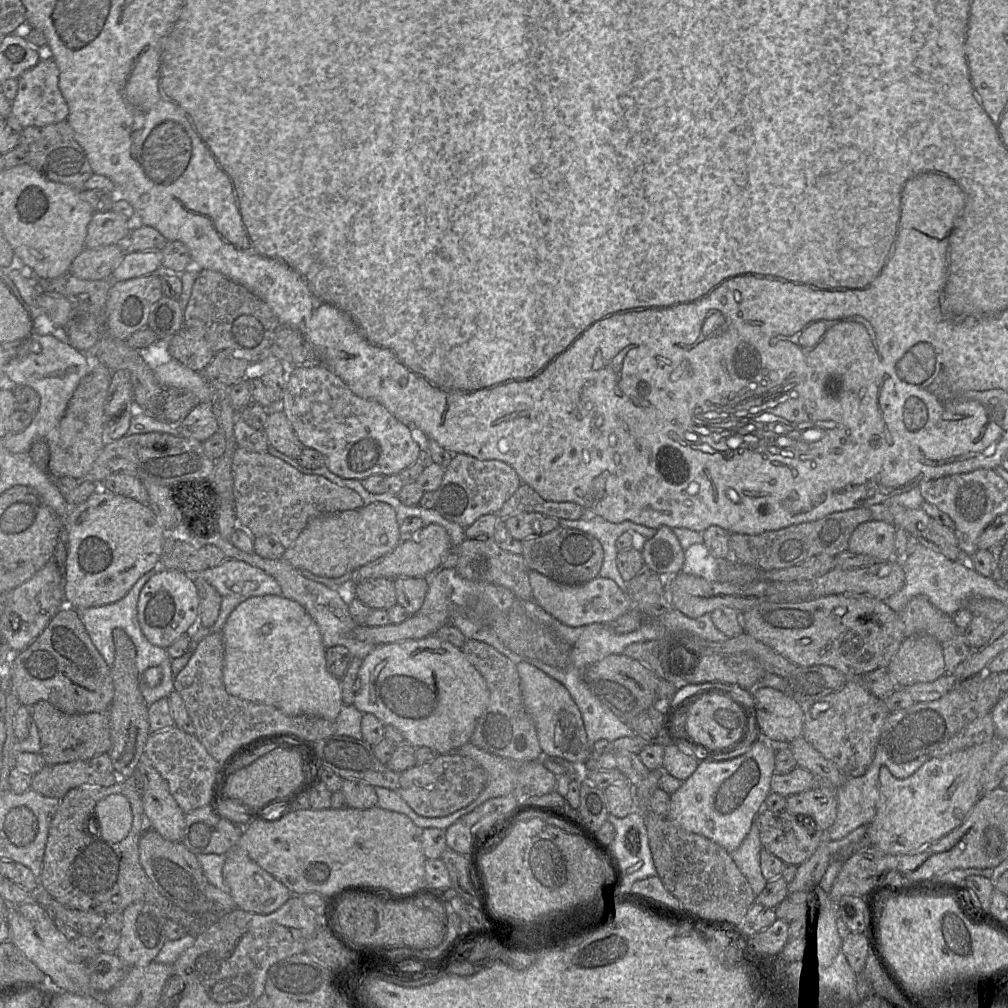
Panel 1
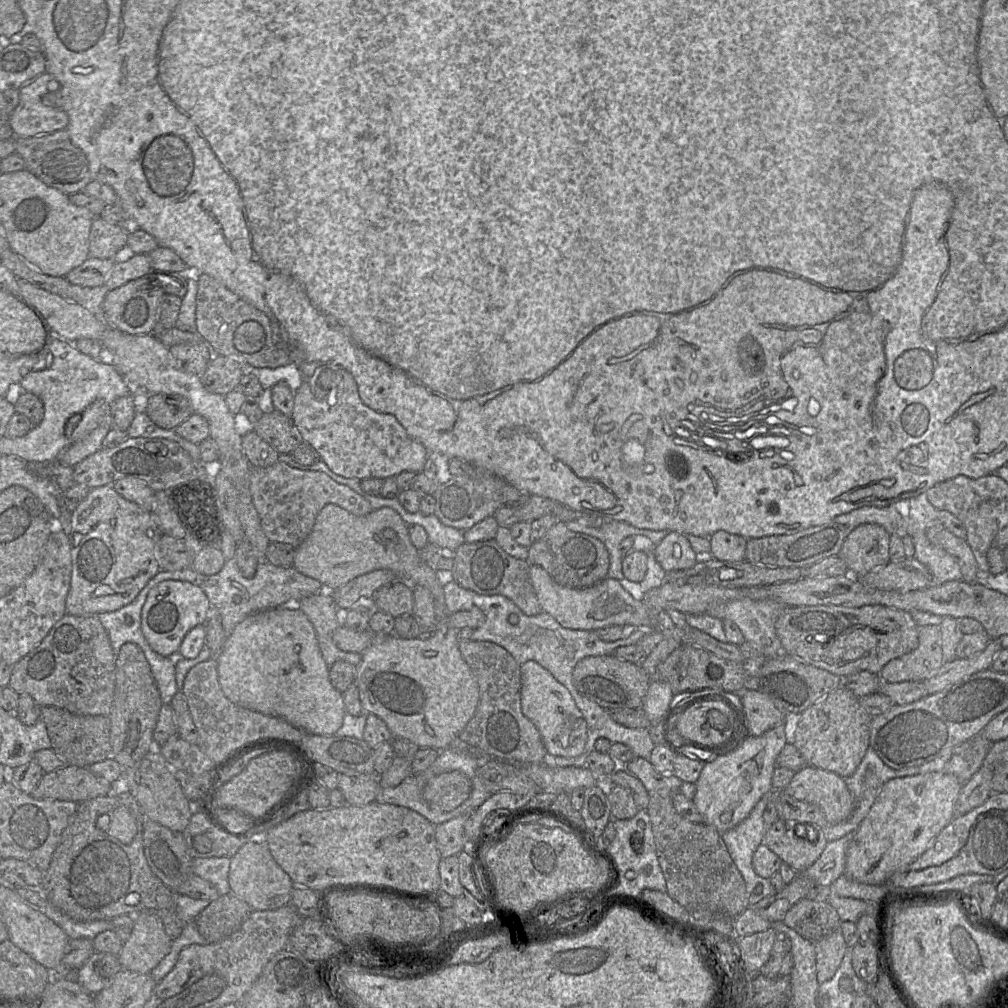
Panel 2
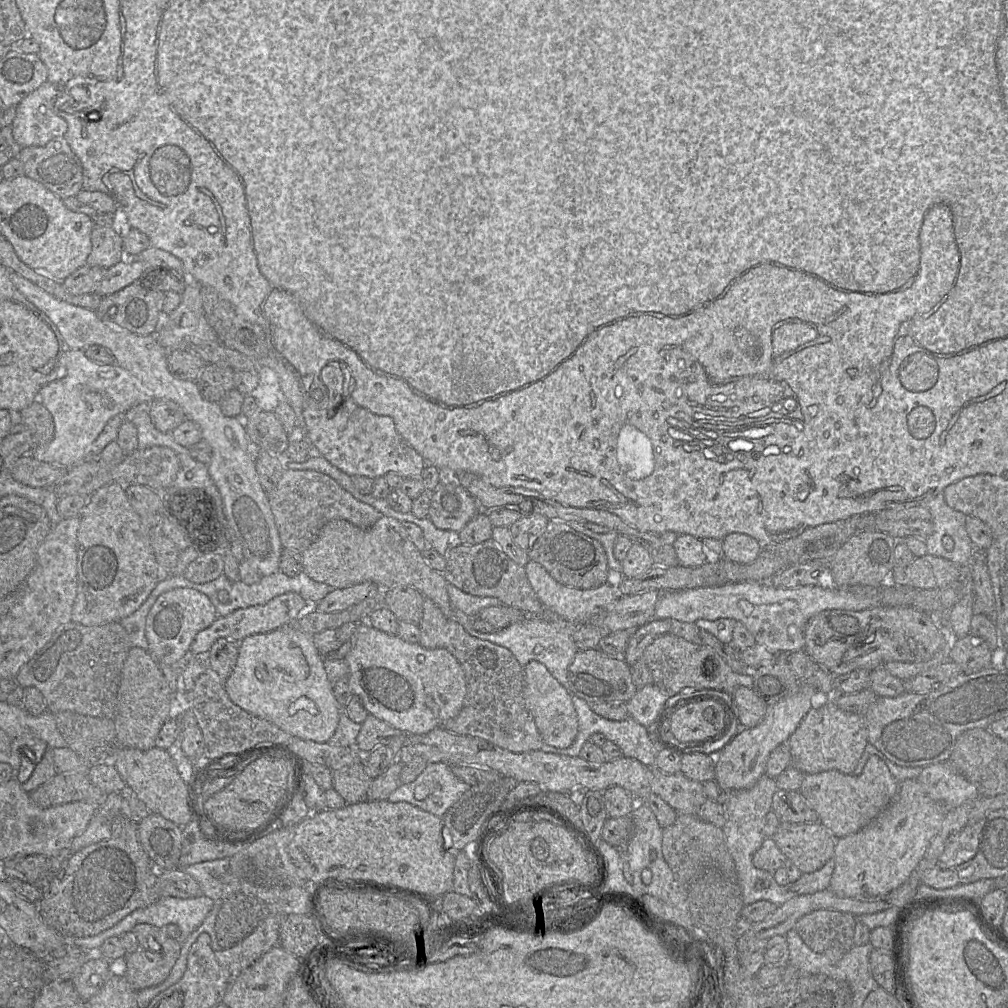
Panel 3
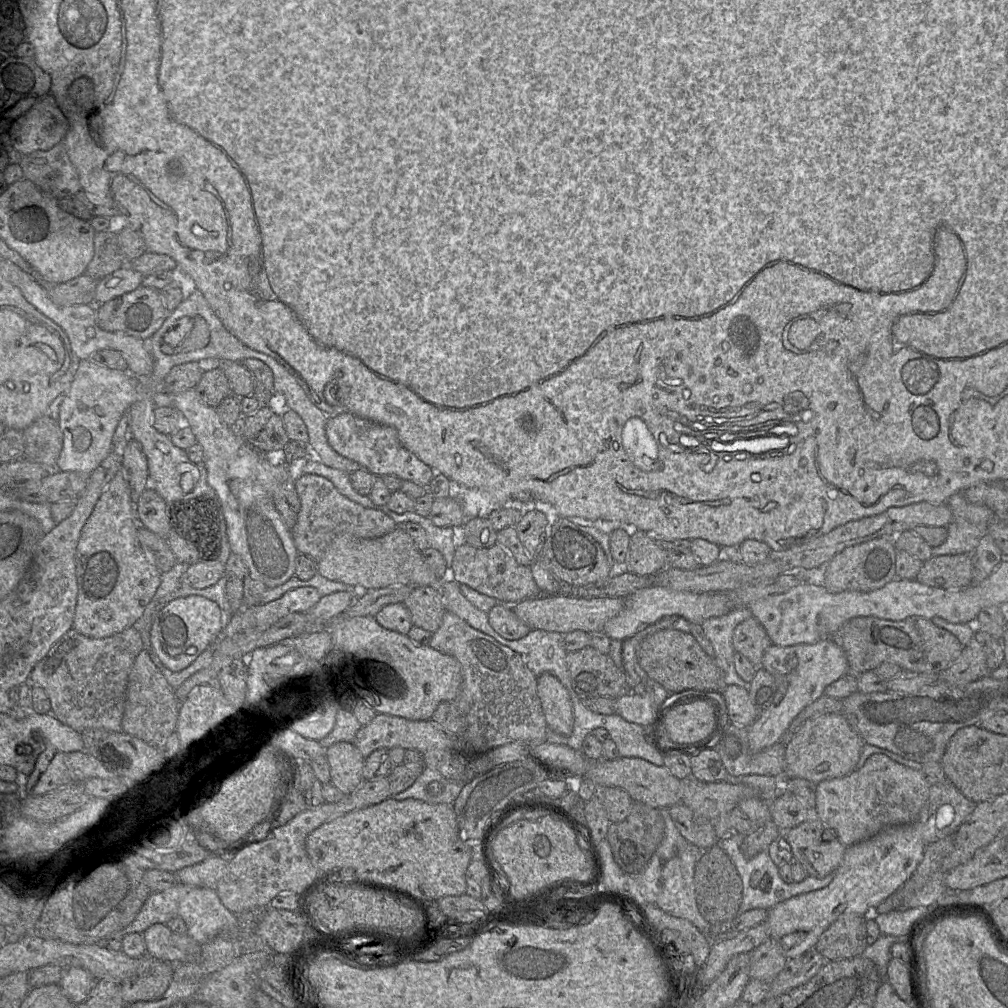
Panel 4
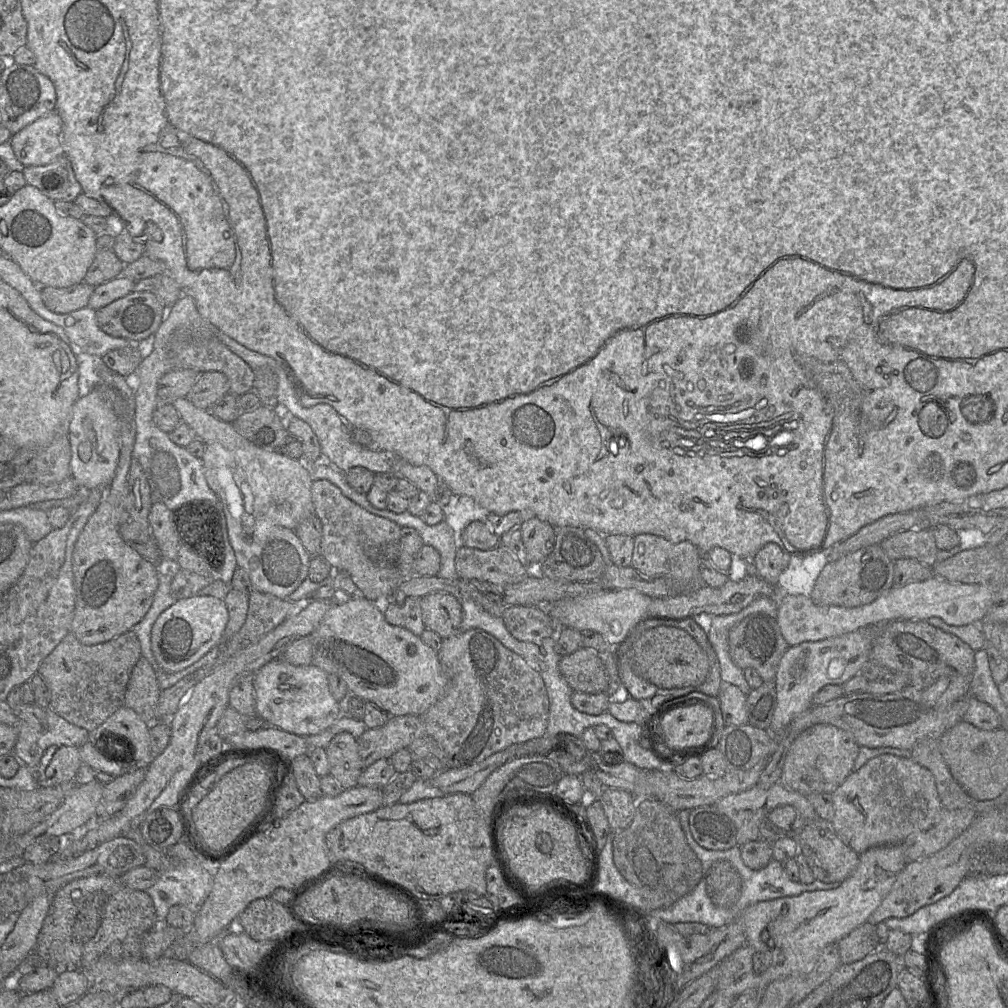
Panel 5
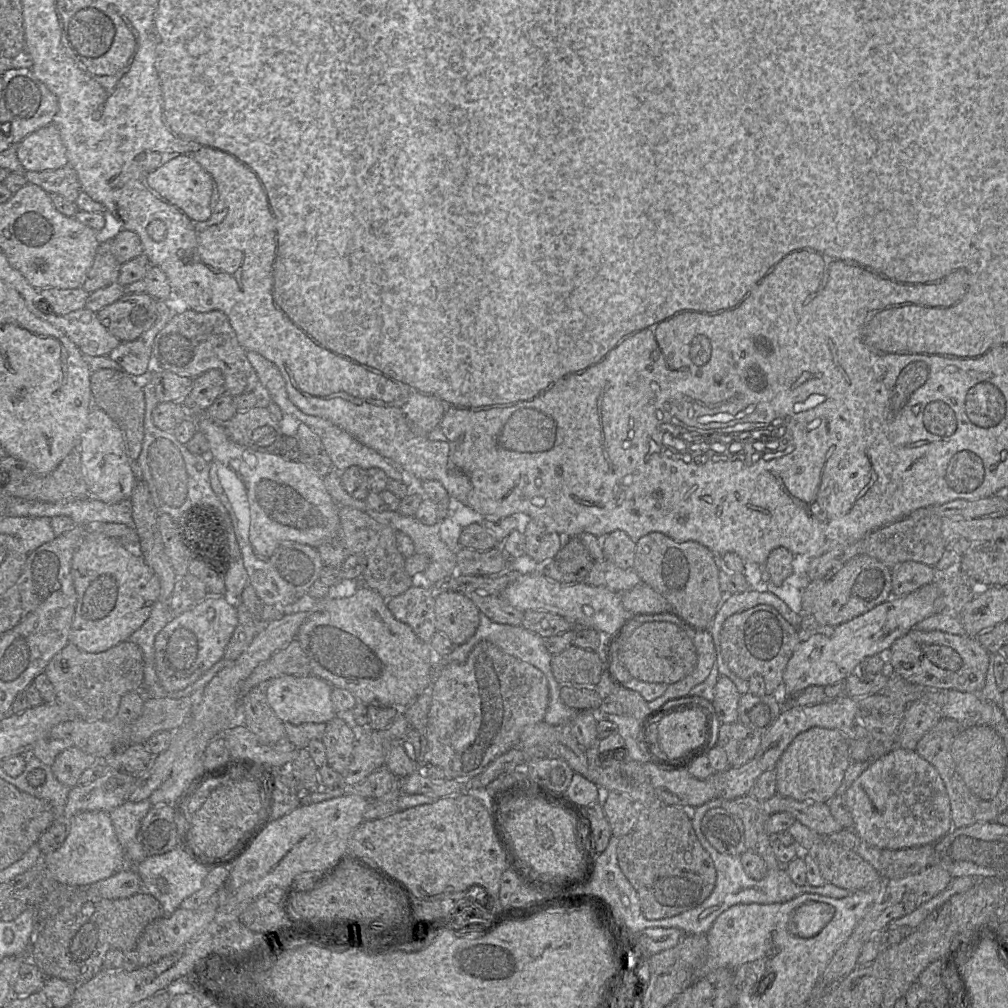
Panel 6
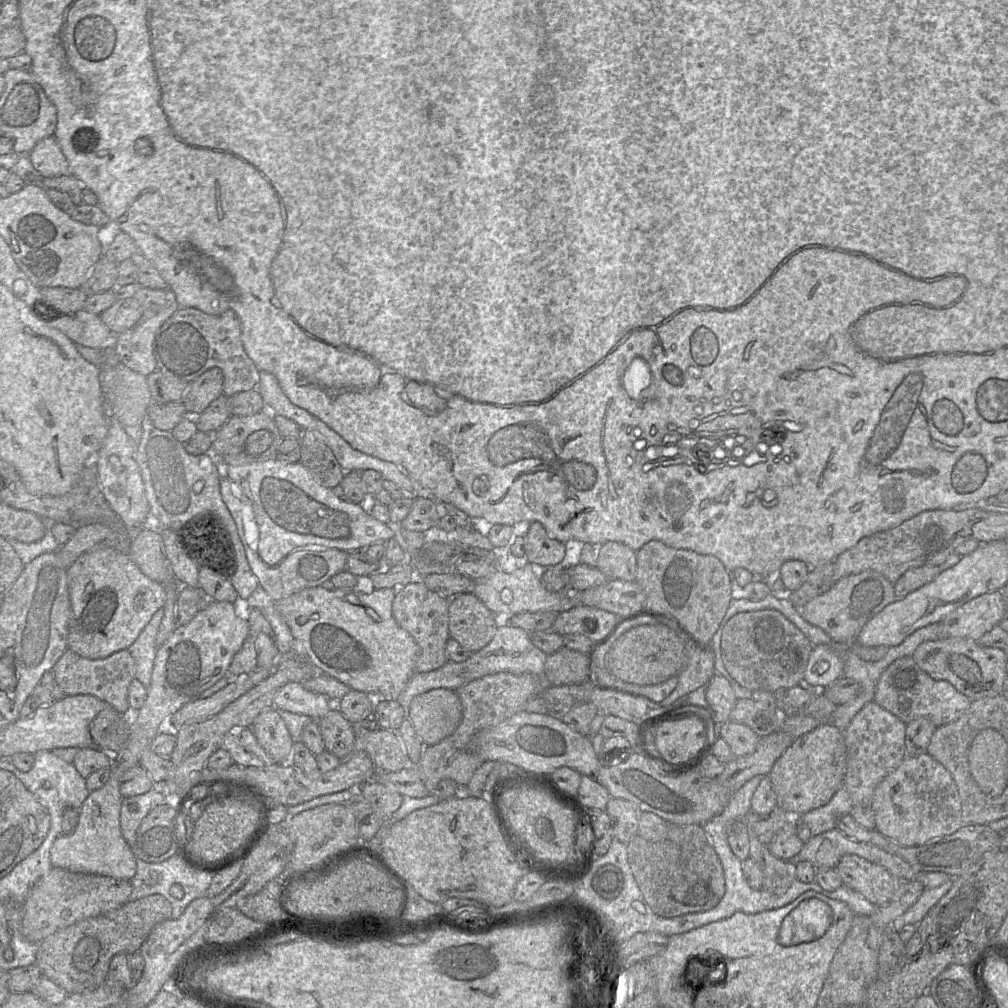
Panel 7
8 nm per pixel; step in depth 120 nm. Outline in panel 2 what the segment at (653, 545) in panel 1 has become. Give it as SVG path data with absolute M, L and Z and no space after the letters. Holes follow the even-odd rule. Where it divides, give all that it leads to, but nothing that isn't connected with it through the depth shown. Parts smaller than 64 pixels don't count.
M675 531L669 532L654 546L653 554L666 572L688 569L697 562L697 555L687 537Z

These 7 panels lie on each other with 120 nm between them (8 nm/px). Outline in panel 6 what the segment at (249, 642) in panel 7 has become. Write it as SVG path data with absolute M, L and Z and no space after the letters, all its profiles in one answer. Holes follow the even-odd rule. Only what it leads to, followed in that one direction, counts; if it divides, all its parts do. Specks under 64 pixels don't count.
M240 602L236 604L238 625L225 649L224 659L234 661L250 646L257 632L259 621Z

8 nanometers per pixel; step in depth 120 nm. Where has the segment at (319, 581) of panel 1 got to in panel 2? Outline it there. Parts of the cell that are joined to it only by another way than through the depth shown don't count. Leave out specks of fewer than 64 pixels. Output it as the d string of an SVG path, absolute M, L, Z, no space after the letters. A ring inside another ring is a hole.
M322 587L322 592L302 598L295 604L311 621L317 636L320 651L328 667L342 660L357 666L361 653L345 652L333 641L334 631L342 624L342 613L332 593Z

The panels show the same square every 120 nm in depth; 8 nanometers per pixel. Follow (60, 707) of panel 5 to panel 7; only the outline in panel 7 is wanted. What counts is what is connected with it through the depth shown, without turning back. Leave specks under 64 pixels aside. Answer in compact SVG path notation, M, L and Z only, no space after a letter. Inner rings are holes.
M68 648L51 671L65 695L92 695L120 713L130 713L128 688L136 678L136 665L128 649L115 652L106 658L88 659Z

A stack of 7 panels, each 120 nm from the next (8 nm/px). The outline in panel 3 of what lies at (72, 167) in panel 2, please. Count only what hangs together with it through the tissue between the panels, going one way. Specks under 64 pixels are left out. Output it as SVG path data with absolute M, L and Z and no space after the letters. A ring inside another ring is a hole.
M64 136L50 140L44 146L28 146L21 149L19 158L24 166L24 175L40 182L62 200L76 196L83 189L83 166Z

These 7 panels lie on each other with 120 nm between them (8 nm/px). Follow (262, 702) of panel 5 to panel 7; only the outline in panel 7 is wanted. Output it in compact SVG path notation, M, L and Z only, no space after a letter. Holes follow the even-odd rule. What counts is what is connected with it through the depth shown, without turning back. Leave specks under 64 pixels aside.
M289 682L275 694L273 706L296 714L320 719L332 707L333 702L323 694L307 690L301 683Z

